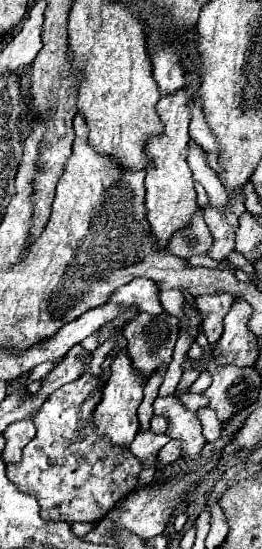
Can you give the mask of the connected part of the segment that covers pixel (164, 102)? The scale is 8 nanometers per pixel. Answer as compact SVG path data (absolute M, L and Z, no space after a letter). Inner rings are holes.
M187 70L187 84L173 92L167 94L167 98L161 98L157 104L159 118L163 122L163 132L157 136L149 136L145 140L145 152L149 156L149 166L147 166L147 196L145 196L145 208L147 208L147 220L151 224L151 230L157 238L159 246L167 246L171 234L189 224L191 214L197 210L197 194L193 188L193 176L191 168L187 164L187 154L189 154L189 118L191 118L191 102L197 100L197 84L201 84L201 76L197 72Z

